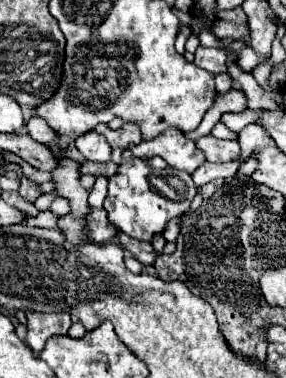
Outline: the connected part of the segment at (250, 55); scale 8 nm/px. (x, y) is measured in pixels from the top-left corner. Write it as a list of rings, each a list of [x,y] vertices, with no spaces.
[[[250,46],[244,48],[244,50],[238,50],[236,52],[236,60],[238,60],[238,66],[246,72],[251,72],[255,66],[262,64],[262,62],[268,62],[268,58],[260,56],[256,50],[252,50]]]

